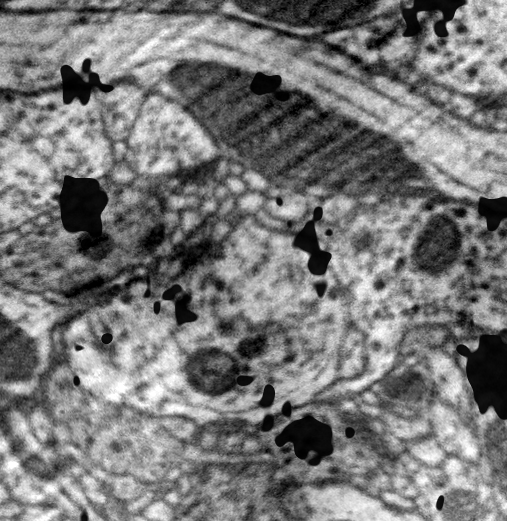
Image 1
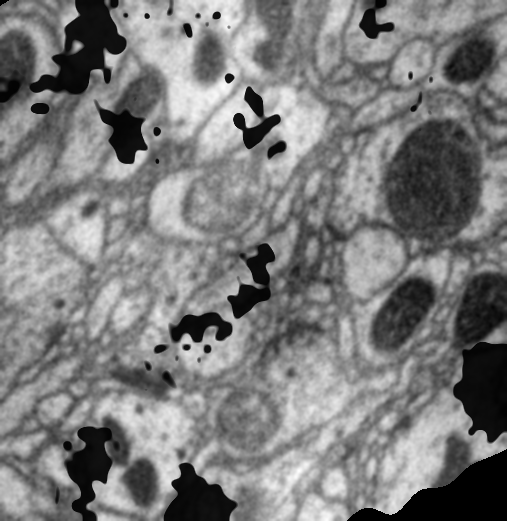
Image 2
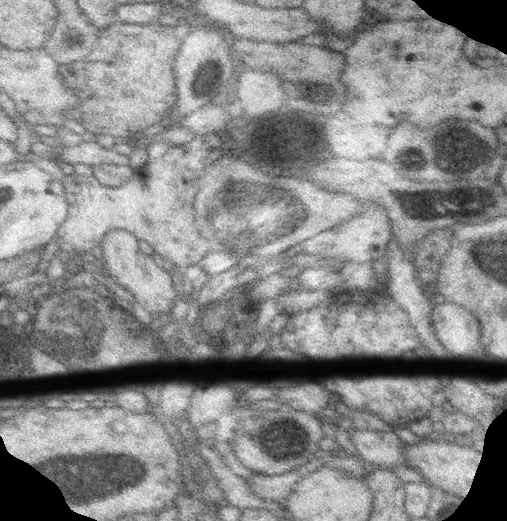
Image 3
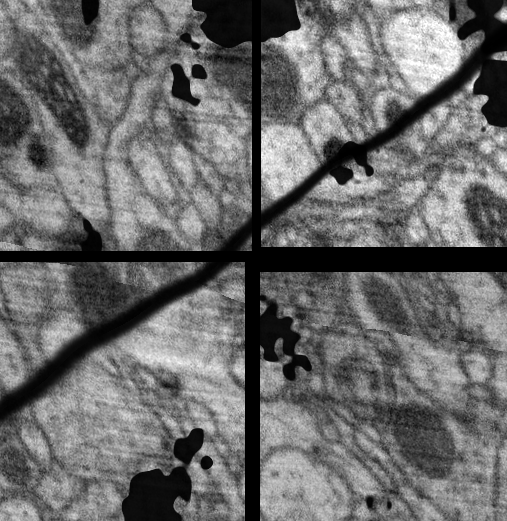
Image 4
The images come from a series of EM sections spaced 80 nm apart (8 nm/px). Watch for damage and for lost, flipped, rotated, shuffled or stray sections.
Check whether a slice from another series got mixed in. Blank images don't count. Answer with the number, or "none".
1

